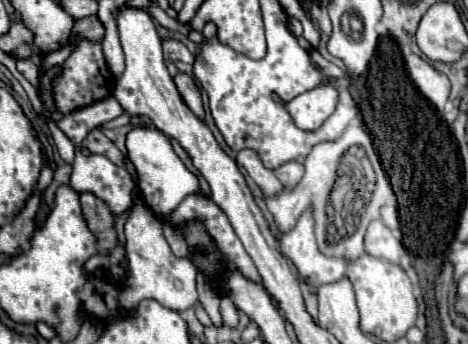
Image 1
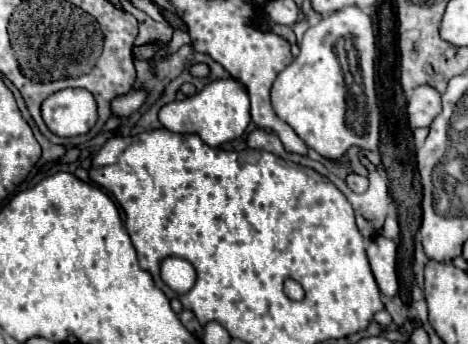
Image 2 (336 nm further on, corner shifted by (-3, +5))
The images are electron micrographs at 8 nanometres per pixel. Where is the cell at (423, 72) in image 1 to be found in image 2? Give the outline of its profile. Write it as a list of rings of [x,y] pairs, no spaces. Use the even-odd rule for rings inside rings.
[[[419,86],[407,102],[409,126],[413,130],[431,126],[439,110],[441,110],[441,94],[437,90],[431,90],[431,86]]]

